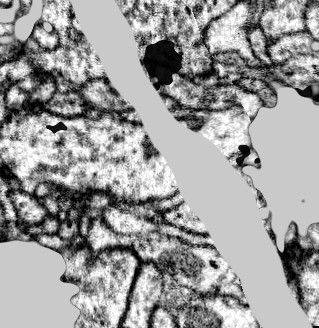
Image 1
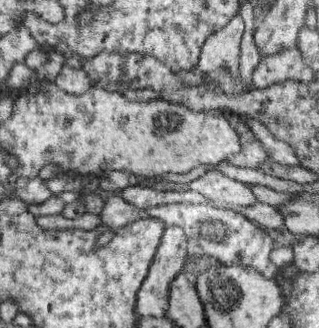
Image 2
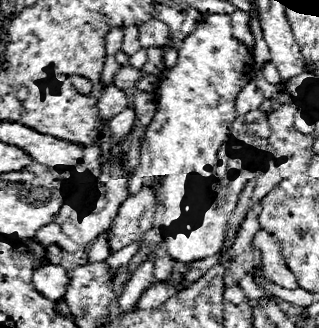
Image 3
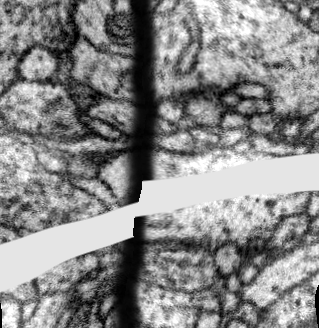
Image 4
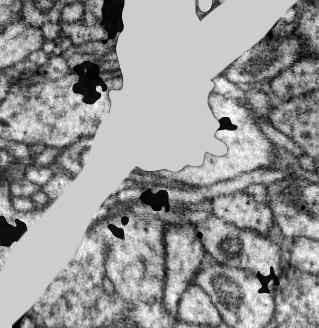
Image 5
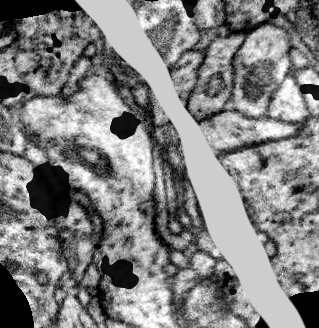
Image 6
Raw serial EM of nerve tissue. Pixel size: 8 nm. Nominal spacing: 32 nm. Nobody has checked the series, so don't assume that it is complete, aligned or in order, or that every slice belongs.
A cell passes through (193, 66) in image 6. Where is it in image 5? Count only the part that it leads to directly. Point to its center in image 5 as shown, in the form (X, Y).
(240, 209)

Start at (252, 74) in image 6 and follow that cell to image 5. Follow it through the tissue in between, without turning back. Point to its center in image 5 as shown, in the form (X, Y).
(245, 303)

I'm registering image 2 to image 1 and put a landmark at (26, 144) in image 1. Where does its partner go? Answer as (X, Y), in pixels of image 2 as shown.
(36, 125)

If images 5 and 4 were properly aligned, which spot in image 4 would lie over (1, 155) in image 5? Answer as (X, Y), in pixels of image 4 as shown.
(278, 139)

